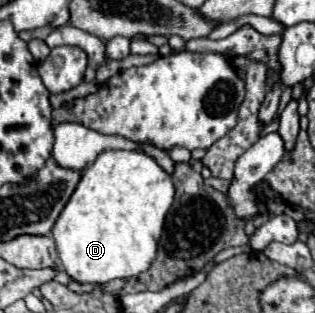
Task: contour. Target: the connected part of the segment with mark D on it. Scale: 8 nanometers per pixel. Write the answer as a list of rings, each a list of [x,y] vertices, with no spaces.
[[[102,151],[98,159],[84,169],[74,195],[66,203],[52,229],[62,271],[66,271],[70,279],[80,285],[104,285],[114,279],[132,279],[148,271],[158,255],[158,241],[162,237],[164,221],[172,201],[172,177],[166,175],[152,157],[136,151]]]

